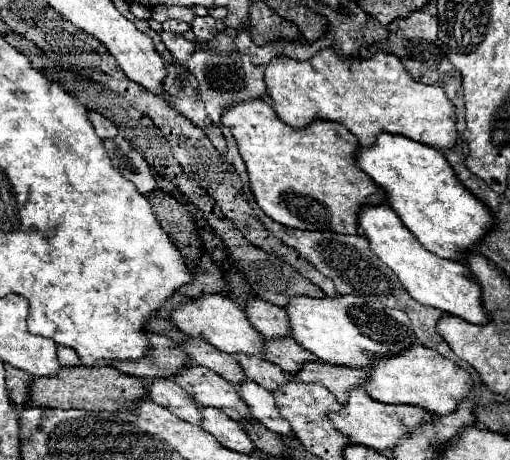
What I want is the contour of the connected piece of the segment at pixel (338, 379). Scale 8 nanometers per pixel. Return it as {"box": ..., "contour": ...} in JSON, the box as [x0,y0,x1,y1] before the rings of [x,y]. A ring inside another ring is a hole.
{"box":[289,361,365,403],"contour":[[[313,361],[313,363],[305,363],[305,367],[301,367],[301,371],[297,371],[297,375],[289,375],[291,381],[319,381],[323,383],[339,403],[345,403],[345,395],[351,387],[359,387],[361,381],[365,379],[363,371],[355,371],[351,367],[337,367],[331,363],[321,363],[321,361]]]}

